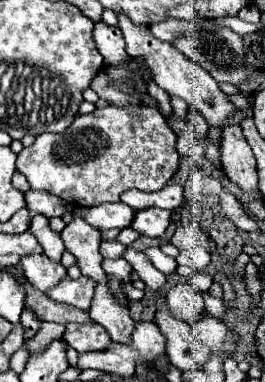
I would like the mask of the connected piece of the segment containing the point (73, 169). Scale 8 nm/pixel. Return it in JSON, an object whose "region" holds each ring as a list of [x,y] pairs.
{"region":[[[105,106],[93,114],[75,116],[75,122],[63,134],[41,134],[29,148],[23,148],[17,156],[17,170],[27,176],[27,182],[35,190],[47,190],[71,206],[91,208],[105,202],[119,202],[125,190],[139,188],[155,192],[171,182],[179,170],[179,154],[175,148],[175,132],[167,126],[163,114],[151,106]]]}

